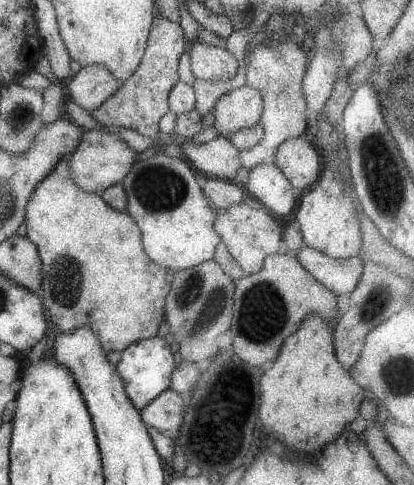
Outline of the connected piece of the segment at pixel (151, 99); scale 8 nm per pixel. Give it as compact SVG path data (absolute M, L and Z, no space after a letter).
M153 16L141 60L133 74L123 80L115 94L105 99L95 110L89 111L98 127L121 127L138 132L142 137L155 138L158 120L169 112L168 94L178 81L177 67L184 51L185 38L179 22Z

